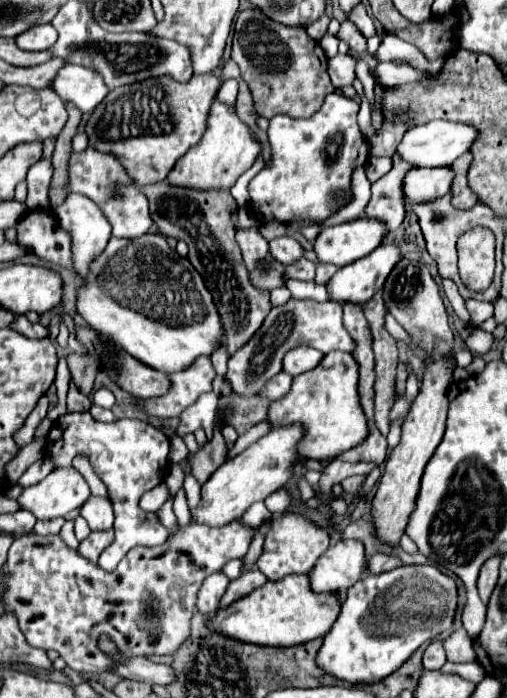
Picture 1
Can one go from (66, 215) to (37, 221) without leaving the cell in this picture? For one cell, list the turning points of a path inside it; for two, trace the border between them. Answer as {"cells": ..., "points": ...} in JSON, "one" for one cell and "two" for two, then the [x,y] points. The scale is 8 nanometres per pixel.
{"cells":"two","points":[[51,212],[54,219],[58,222],[58,227],[61,227],[62,231],[69,235],[74,271]]}

